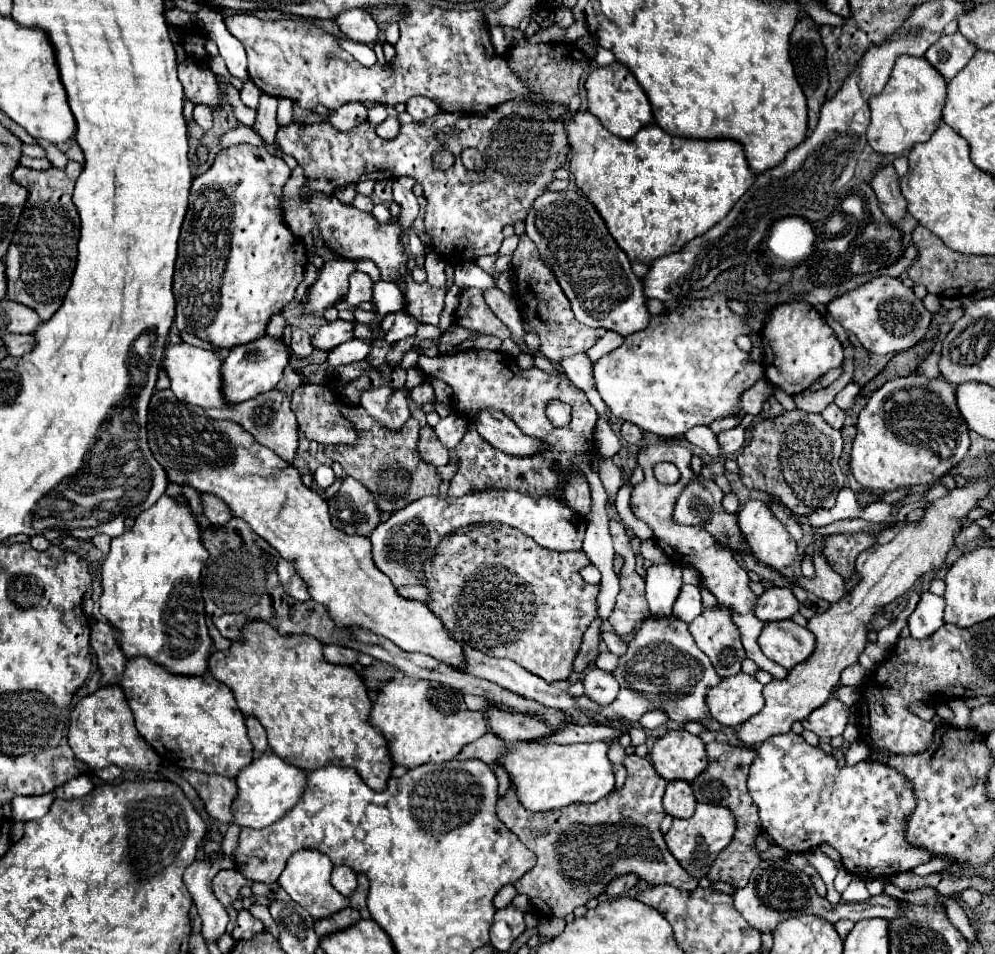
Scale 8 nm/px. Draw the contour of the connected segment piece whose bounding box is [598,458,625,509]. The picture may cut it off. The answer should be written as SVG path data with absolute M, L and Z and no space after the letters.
M611 458L599 462L599 477L609 496L609 504L615 509L615 497L625 483L622 471L613 463Z

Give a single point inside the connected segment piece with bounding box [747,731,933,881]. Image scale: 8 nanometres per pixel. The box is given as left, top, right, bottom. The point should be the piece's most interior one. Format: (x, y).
(862, 810)

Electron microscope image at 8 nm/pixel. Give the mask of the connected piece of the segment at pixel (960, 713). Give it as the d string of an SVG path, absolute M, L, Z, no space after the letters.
M953 699L953 701L949 701L949 705L955 711L955 719L951 721L951 727L955 727L955 729L967 729L971 709L963 703L963 699Z

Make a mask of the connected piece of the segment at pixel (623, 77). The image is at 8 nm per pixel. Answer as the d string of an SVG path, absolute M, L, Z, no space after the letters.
M615 61L611 65L593 69L591 75L585 81L585 89L587 89L589 111L613 135L617 135L617 137L633 137L639 129L653 123L653 113L651 113L647 95L641 89L641 85L637 83L637 79L633 79L633 73L623 63Z

